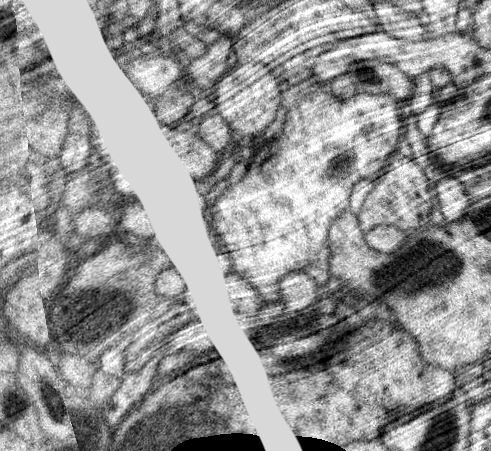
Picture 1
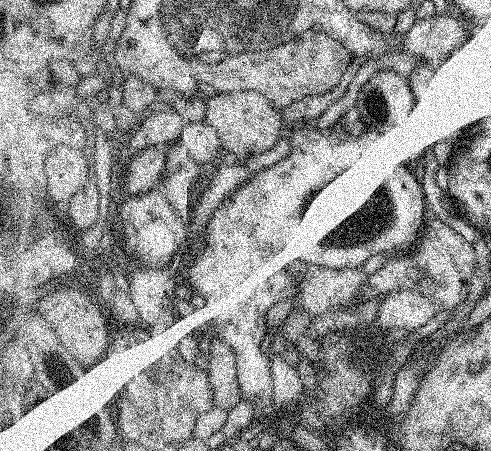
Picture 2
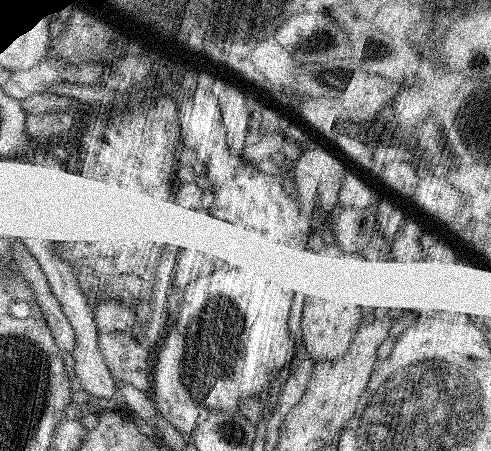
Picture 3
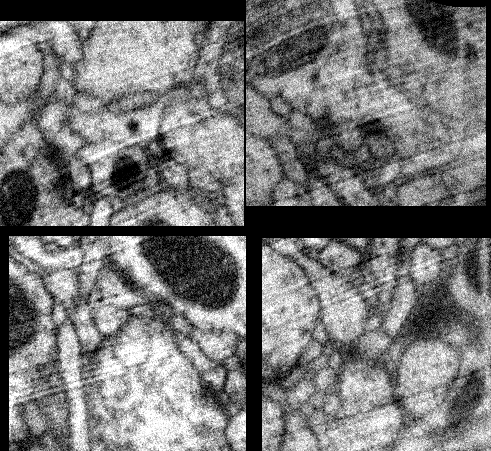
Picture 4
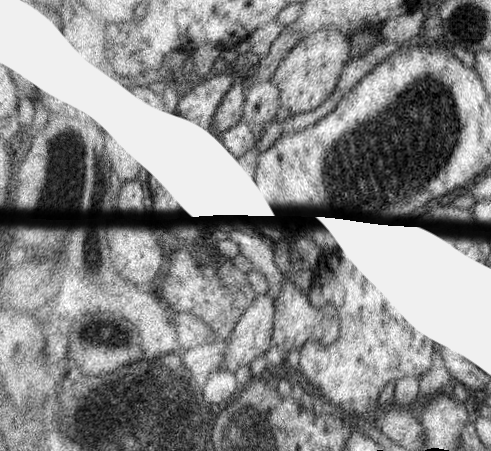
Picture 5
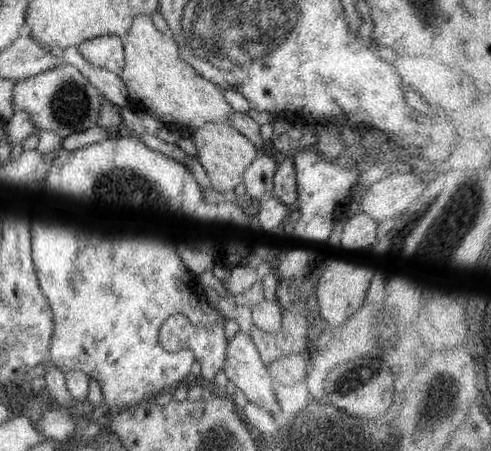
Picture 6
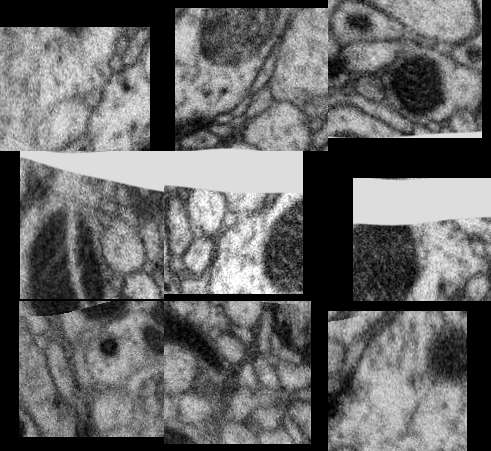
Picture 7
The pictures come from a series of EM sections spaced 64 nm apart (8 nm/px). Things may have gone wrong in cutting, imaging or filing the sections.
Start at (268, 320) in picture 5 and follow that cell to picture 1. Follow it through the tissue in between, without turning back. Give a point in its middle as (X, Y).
(237, 294)

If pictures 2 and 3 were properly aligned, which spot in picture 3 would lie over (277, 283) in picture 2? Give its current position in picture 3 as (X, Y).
(223, 212)

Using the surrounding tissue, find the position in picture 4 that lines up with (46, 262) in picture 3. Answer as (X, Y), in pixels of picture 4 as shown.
(92, 401)

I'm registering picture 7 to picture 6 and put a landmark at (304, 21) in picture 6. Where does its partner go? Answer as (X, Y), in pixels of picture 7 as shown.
(193, 48)

